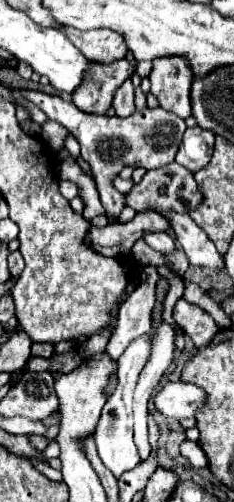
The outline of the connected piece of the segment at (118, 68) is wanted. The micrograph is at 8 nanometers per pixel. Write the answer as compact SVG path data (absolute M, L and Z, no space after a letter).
M126 59L108 65L88 63L88 67L92 67L92 71L88 71L88 79L84 79L72 95L74 105L86 113L104 115L112 105L116 89L134 73L136 67L132 67Z

